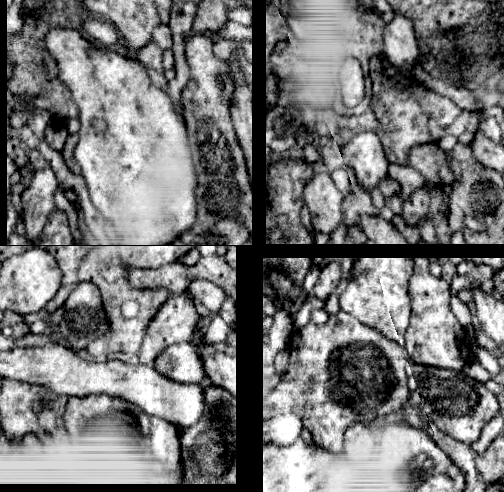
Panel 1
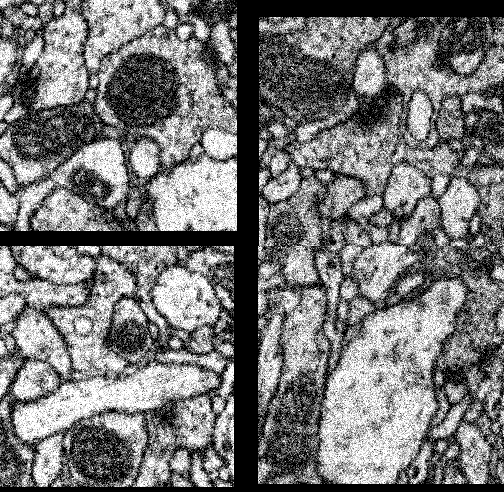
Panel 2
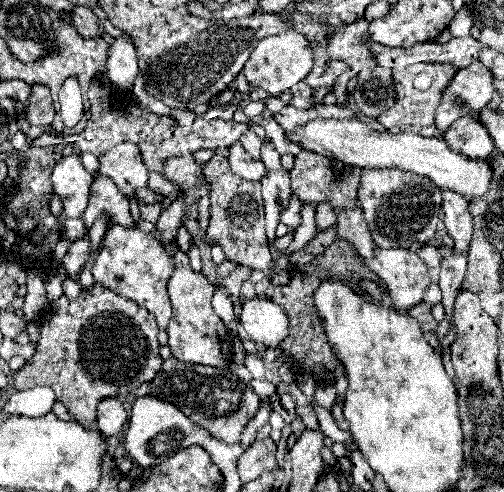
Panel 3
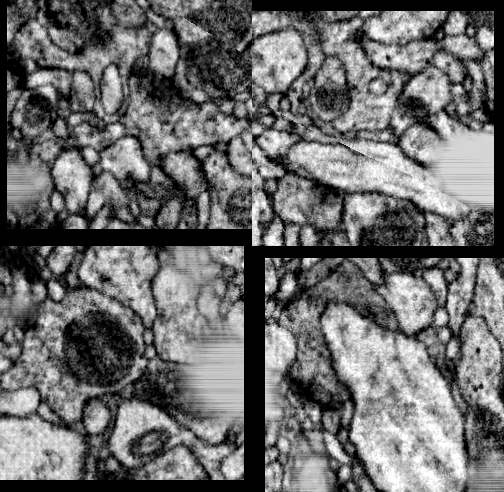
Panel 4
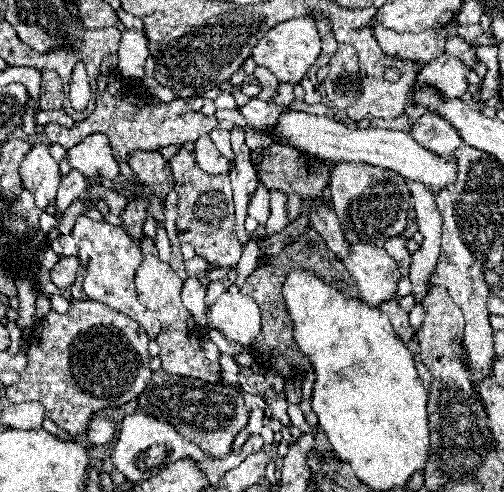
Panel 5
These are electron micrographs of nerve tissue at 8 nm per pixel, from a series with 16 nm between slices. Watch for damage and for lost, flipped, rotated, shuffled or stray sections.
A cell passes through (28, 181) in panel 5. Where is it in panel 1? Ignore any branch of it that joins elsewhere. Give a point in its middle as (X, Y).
(325, 202)

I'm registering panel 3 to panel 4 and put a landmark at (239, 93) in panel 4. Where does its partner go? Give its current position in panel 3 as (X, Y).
(198, 105)

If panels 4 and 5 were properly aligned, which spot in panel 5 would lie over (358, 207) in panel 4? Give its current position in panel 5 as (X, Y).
(345, 177)

